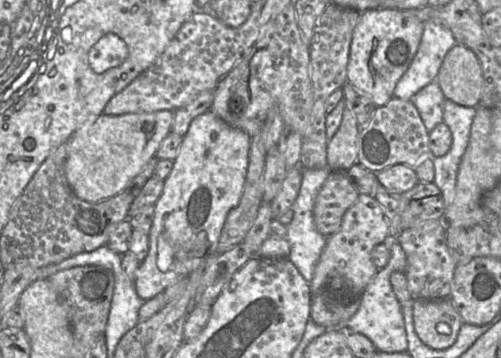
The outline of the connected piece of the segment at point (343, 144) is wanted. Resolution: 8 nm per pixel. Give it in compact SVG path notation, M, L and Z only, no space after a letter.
M346 100L342 122L327 144L327 165L331 171L346 171L358 163L360 126L351 104Z

